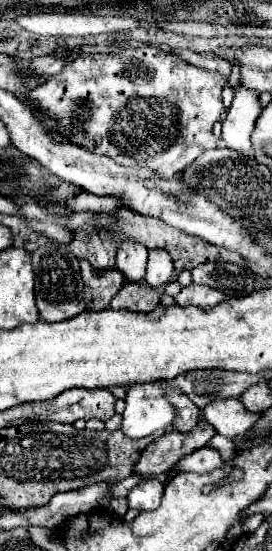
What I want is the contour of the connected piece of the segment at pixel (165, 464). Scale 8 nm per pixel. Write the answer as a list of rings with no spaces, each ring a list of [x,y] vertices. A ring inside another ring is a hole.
[[[201,421],[193,431],[189,433],[177,433],[169,431],[157,441],[153,441],[139,457],[137,465],[133,467],[135,475],[161,475],[167,473],[181,457],[187,453],[193,453],[195,449],[201,449],[209,443],[209,439],[215,435],[215,429],[209,427],[209,423]]]

